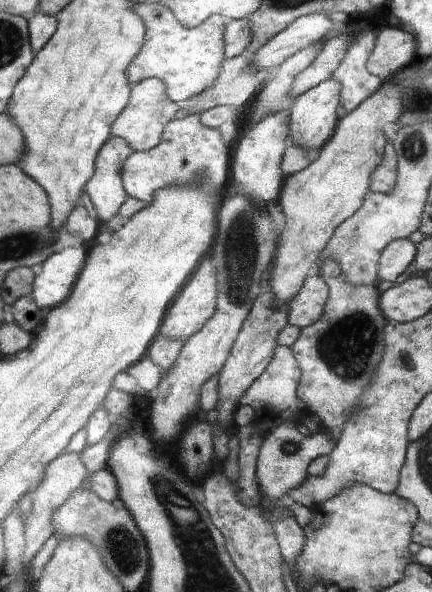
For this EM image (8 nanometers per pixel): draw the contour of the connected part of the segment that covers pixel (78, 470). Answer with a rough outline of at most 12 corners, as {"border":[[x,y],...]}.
{"border":[[80,452],[48,467],[25,522],[27,566],[54,536],[54,510],[89,478]]}

